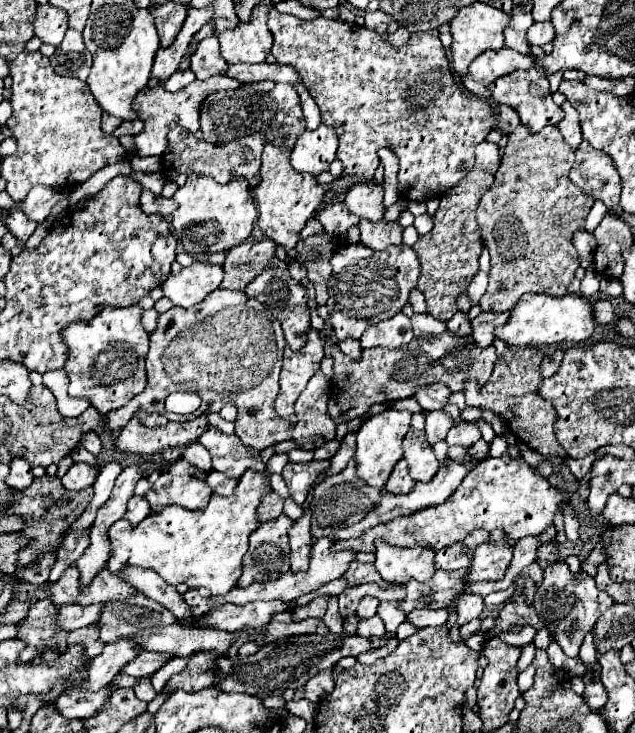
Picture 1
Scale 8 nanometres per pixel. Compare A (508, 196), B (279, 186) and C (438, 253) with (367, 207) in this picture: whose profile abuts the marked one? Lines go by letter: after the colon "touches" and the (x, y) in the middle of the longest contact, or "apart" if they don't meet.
A: apart
B: apart
C: apart

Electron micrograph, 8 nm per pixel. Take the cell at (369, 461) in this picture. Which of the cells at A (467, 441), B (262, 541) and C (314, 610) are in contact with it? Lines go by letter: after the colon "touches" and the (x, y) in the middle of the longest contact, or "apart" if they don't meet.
A: apart
B: apart
C: apart

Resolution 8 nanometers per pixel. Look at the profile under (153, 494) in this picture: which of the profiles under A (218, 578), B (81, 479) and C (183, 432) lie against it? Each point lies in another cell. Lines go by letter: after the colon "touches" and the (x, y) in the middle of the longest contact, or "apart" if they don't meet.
A: touches (184, 507)
B: apart
C: apart

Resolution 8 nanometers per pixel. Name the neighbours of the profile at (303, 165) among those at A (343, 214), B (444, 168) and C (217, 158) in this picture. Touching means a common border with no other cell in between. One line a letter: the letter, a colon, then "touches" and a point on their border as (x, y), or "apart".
A: apart
B: touches (336, 134)
C: touches (297, 138)

